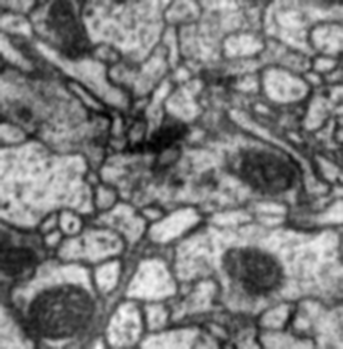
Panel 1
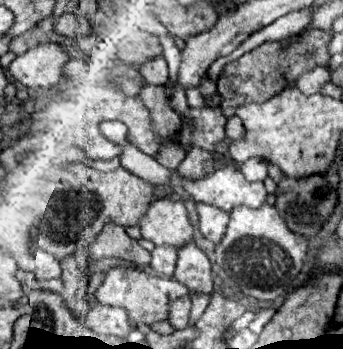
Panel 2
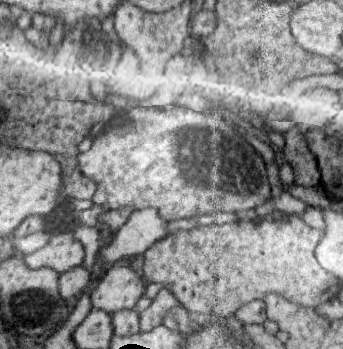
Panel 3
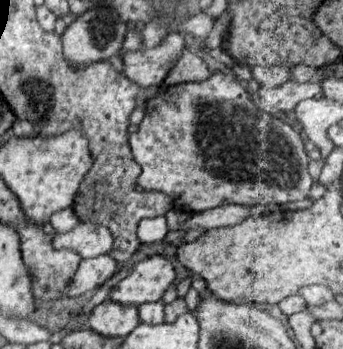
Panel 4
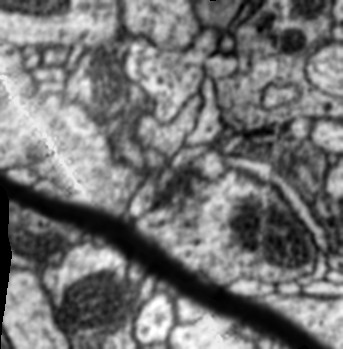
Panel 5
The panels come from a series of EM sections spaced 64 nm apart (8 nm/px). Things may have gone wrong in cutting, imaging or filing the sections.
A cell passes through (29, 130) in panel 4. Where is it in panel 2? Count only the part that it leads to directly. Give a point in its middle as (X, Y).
(311, 84)

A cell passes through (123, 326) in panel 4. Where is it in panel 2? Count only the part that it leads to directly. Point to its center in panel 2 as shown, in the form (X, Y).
(193, 271)

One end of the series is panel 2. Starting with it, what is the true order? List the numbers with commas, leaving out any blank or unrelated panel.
2, 1, 5, 3, 4

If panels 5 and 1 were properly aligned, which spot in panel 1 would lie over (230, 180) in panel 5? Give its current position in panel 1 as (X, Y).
(200, 124)

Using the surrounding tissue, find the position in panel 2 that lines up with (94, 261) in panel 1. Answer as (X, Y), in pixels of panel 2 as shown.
(229, 212)

